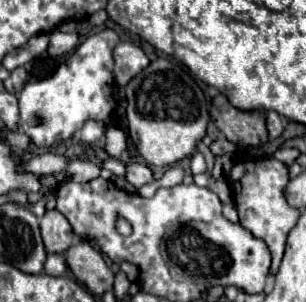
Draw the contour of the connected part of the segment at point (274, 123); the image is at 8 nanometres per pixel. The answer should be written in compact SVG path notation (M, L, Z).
M270 110L270 112L268 112L268 132L270 132L270 138L280 136L282 130L284 130L284 124L282 124L280 114L274 112L274 110Z

